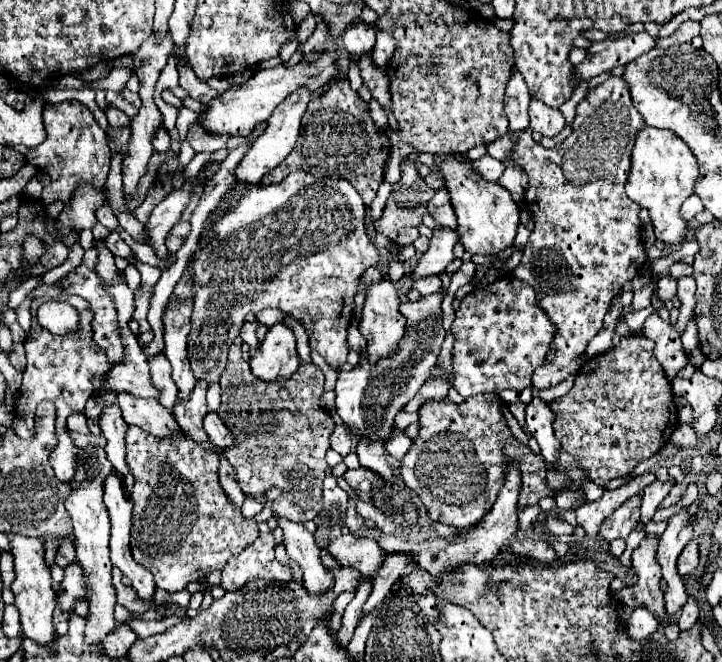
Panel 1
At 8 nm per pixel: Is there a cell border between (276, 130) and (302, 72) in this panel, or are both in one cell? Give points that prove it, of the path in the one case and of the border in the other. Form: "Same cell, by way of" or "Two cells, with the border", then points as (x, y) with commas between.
Two cells, with the border (266, 122), (274, 113), (274, 110), (299, 89), (306, 87), (307, 91), (315, 95)

